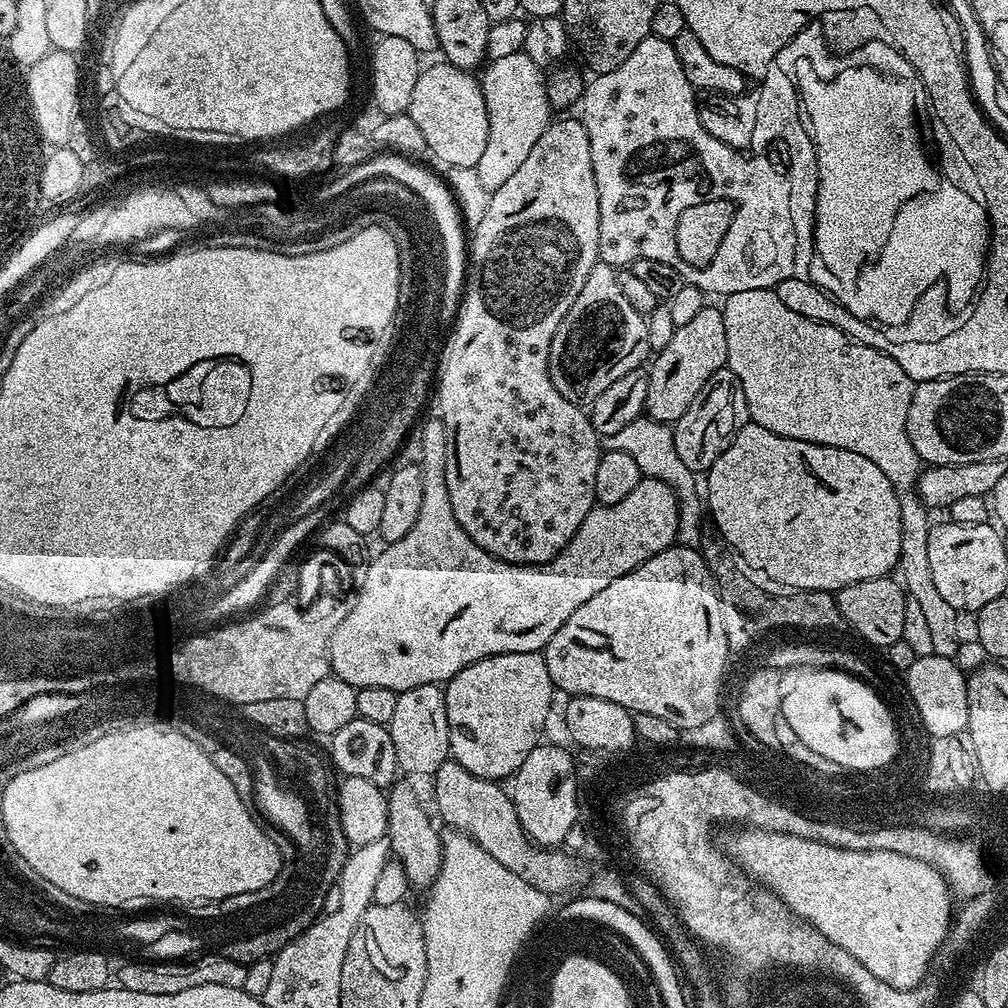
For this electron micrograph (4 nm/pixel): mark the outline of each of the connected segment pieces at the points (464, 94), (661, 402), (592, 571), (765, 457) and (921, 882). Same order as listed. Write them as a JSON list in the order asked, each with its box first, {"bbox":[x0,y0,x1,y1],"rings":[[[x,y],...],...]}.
[{"bbox":[408,62,488,168],"rings":[[[447,62],[439,63],[429,68],[427,65],[414,82],[408,116],[418,130],[422,130],[428,152],[436,155],[444,166],[475,168],[478,158],[482,158],[482,150],[486,150],[488,137],[486,102],[479,79],[471,71],[455,68]]]},{"bbox":[644,306,728,425],"rings":[[[705,306],[698,310],[686,326],[678,326],[674,330],[674,338],[666,342],[666,346],[655,353],[652,368],[647,369],[648,385],[646,386],[646,400],[644,412],[651,420],[660,420],[663,424],[671,425],[698,398],[698,390],[706,386],[712,375],[725,367],[728,362],[726,350],[726,328],[724,313],[719,307]]]},{"bbox":[327,418,680,694],"rings":[[[439,418],[426,421],[420,428],[420,457],[418,457],[418,463],[422,474],[422,508],[418,510],[417,521],[414,522],[414,526],[404,538],[398,538],[398,542],[381,547],[382,550],[373,558],[372,565],[365,570],[364,581],[361,584],[359,581],[358,591],[355,593],[355,596],[357,595],[356,601],[353,602],[352,609],[341,618],[340,625],[333,630],[332,636],[327,637],[328,662],[331,675],[342,678],[342,682],[350,682],[355,688],[386,686],[399,694],[410,690],[414,686],[422,686],[423,684],[443,685],[445,682],[453,680],[466,666],[491,656],[501,656],[511,652],[543,653],[544,648],[550,642],[550,638],[554,638],[554,634],[564,625],[566,618],[570,618],[570,614],[574,614],[574,610],[578,610],[578,606],[582,606],[582,602],[590,602],[590,598],[594,598],[594,594],[598,594],[598,590],[610,586],[610,582],[614,582],[614,578],[622,578],[622,574],[634,570],[642,562],[654,558],[654,554],[671,548],[677,543],[676,531],[678,530],[680,503],[676,501],[674,490],[670,486],[666,486],[666,482],[661,480],[642,478],[638,482],[638,486],[634,486],[634,490],[630,490],[630,494],[626,494],[626,498],[622,498],[622,502],[597,506],[592,509],[590,514],[586,514],[586,518],[582,522],[582,526],[578,526],[574,538],[570,538],[570,542],[550,563],[507,564],[504,560],[500,560],[498,557],[490,555],[486,550],[482,550],[482,546],[478,546],[472,541],[466,534],[466,530],[462,530],[458,518],[454,518],[454,510],[450,506],[450,490],[446,490],[447,449],[448,443],[446,442],[444,423]]]},{"bbox":[706,422,902,594],"rings":[[[748,422],[728,441],[728,447],[725,448],[724,453],[708,469],[706,479],[708,479],[706,508],[707,511],[708,508],[712,511],[712,520],[717,528],[715,531],[720,539],[739,556],[740,561],[753,573],[763,577],[769,585],[779,586],[784,590],[822,590],[835,594],[841,588],[850,586],[854,582],[887,576],[900,563],[900,547],[902,546],[900,497],[896,487],[890,482],[890,478],[886,478],[886,474],[882,474],[882,470],[878,470],[878,466],[874,466],[870,458],[862,458],[862,454],[854,454],[850,450],[842,450],[834,446],[822,446],[786,438]]]},{"bbox":[726,827,954,991],"rings":[[[745,827],[732,841],[729,842],[726,852],[729,857],[757,885],[763,886],[779,903],[786,905],[786,907],[793,912],[795,916],[799,916],[801,920],[808,921],[813,928],[817,928],[822,935],[830,942],[834,942],[834,946],[840,946],[847,953],[852,954],[854,958],[862,962],[870,973],[874,974],[875,978],[882,982],[888,983],[892,987],[896,987],[900,991],[908,989],[917,989],[920,982],[928,976],[930,972],[930,965],[943,940],[948,937],[948,929],[953,923],[954,911],[954,896],[948,887],[948,881],[932,867],[931,864],[915,860],[909,856],[903,856],[897,852],[890,850],[866,849],[854,850],[853,848],[836,848],[829,844],[823,844],[817,840],[807,840],[801,836],[791,836],[785,832],[767,832],[762,828]]]}]

